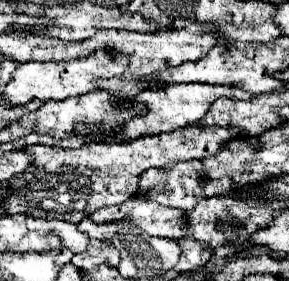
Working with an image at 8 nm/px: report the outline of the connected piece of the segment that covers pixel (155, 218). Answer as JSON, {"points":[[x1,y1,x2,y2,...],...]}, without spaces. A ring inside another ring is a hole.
{"points":[[130,198,126,204,120,206,110,206,110,208,100,208,98,212,92,214,92,220,98,224,106,224,110,220,122,220,130,218,136,220,142,230,150,232,150,236,160,236,160,238,186,238,188,236,188,214,180,208,166,208,160,206,154,200,142,200,142,198]]}

